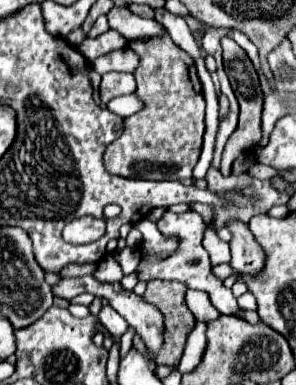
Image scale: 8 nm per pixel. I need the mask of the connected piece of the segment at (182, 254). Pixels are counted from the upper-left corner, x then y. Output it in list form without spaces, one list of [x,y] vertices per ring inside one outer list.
[[[164,212],[164,216],[156,222],[158,230],[164,236],[174,236],[178,238],[178,250],[174,250],[168,258],[158,260],[158,262],[150,262],[150,260],[142,260],[136,268],[138,272],[138,282],[150,282],[150,280],[178,280],[184,282],[188,288],[194,290],[204,290],[206,294],[210,294],[212,304],[222,312],[222,314],[234,314],[234,310],[238,310],[238,302],[232,294],[230,288],[224,286],[224,282],[220,278],[216,278],[212,274],[212,266],[210,266],[210,258],[208,252],[202,246],[202,234],[204,234],[204,222],[196,212],[186,212],[186,214],[175,214],[172,212]]]

